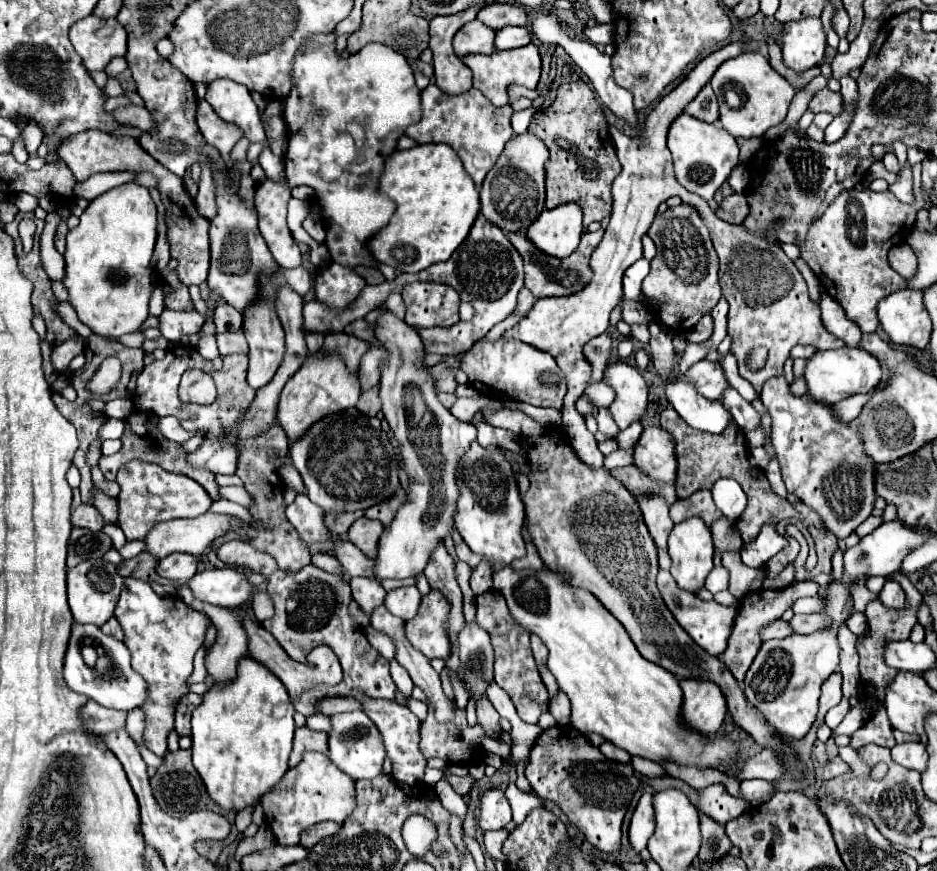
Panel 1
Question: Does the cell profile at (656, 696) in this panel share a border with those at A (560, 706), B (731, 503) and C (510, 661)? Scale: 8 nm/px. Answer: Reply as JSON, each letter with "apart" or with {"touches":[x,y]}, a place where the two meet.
{"A":{"touches":[569,702]},"B":"apart","C":{"touches":[510,614]}}

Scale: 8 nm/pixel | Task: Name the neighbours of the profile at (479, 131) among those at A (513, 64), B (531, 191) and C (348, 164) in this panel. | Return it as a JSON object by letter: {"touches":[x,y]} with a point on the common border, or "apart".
{"A":{"touches":[488,98]},"B":{"touches":[494,164]},"C":{"touches":[420,113]}}

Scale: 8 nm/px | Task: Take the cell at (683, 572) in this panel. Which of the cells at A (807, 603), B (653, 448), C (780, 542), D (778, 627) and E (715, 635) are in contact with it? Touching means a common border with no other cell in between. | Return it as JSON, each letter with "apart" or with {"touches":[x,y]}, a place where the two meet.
{"A":"apart","B":"apart","C":"apart","D":"apart","E":{"touches":[677,583]}}

